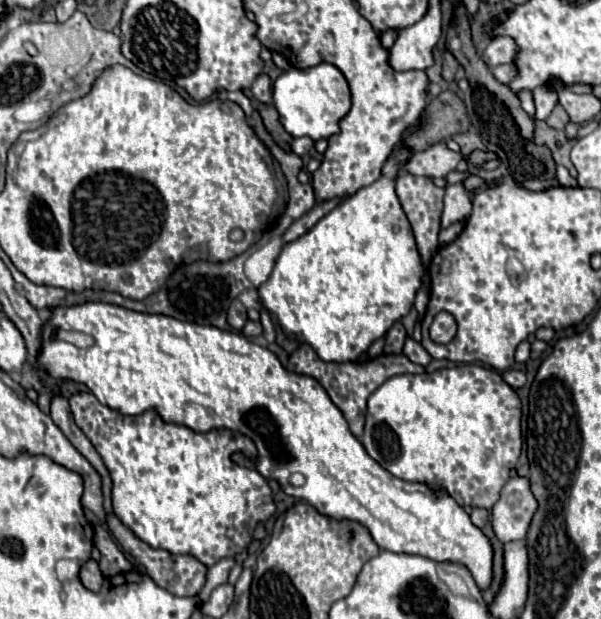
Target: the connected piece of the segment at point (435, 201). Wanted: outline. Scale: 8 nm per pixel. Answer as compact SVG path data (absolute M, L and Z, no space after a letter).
M398 174L396 176L396 194L400 198L400 204L408 216L408 222L414 230L414 238L418 244L418 252L422 258L422 264L430 264L432 256L438 250L438 228L440 228L440 214L442 214L442 198L444 198L444 188L436 186L430 178L426 176L412 176L412 174Z

